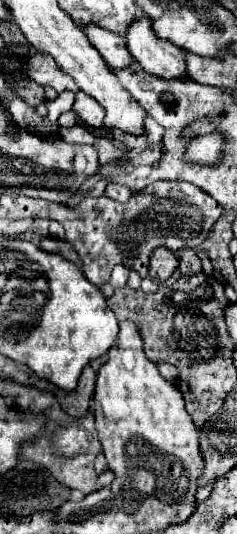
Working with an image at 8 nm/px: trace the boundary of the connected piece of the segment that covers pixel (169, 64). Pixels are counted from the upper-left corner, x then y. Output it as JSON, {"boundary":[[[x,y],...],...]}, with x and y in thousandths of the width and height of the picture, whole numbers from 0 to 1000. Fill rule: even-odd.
{"boundary":[[[595,34],[586,41],[553,45],[527,64],[570,112],[603,124],[612,135],[654,139],[662,146],[789,146],[789,112],[772,97],[705,79],[654,79],[654,71],[637,71],[637,49],[620,49],[620,41],[620,34]]]}

